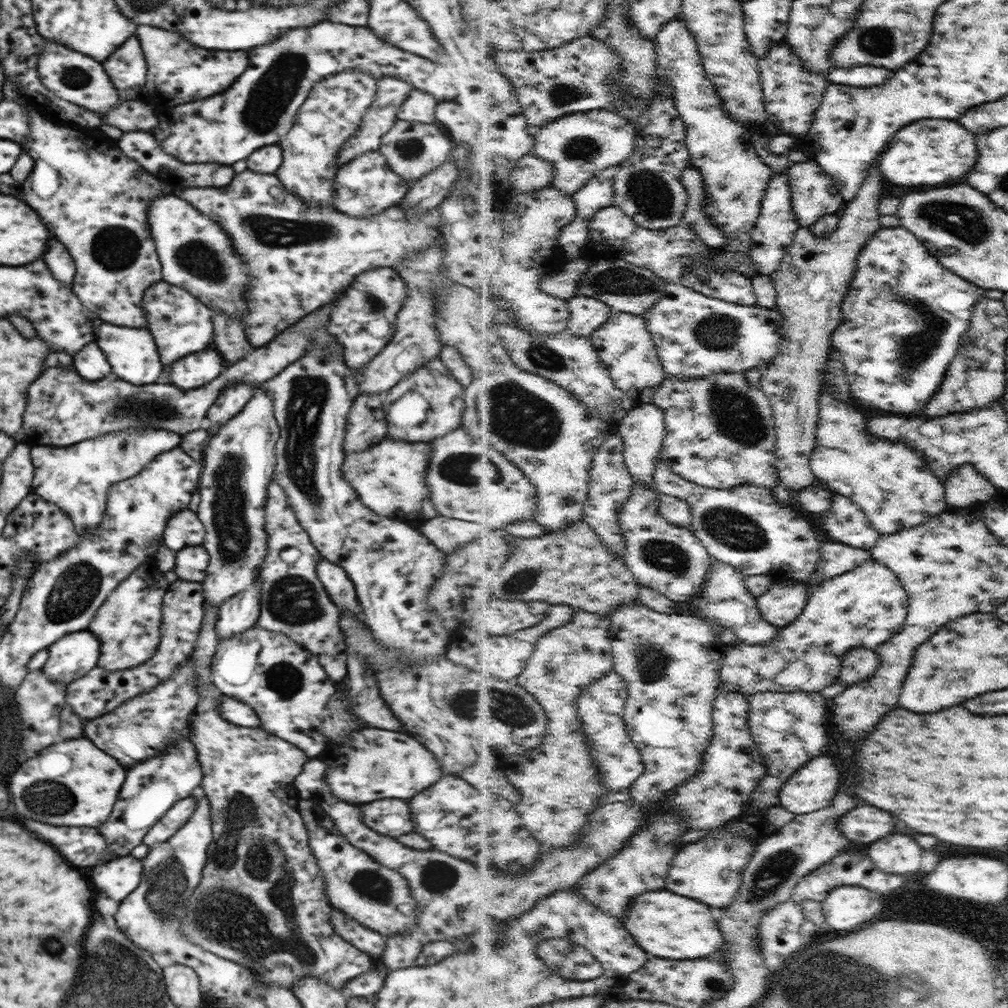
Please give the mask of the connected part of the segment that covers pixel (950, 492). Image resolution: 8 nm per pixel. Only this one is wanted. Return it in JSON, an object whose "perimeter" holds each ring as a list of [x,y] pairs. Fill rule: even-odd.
{"perimeter":[[[973,464],[956,467],[945,478],[945,495],[949,508],[973,507],[976,501],[986,502],[995,492],[996,487],[980,474]]]}

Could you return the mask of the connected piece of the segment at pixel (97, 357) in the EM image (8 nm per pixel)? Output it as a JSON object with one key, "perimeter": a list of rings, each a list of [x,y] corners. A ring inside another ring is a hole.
{"perimeter":[[[94,342],[86,344],[82,350],[79,350],[72,357],[73,366],[78,375],[88,381],[113,377],[108,376],[112,372],[110,364],[106,362],[106,356],[102,354],[102,350]]]}

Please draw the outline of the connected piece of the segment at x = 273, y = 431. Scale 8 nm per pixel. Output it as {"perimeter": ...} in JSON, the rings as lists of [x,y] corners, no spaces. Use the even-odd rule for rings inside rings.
{"perimeter":[[[255,386],[252,398],[234,418],[221,425],[214,436],[207,442],[203,452],[203,460],[199,493],[201,502],[198,506],[197,518],[205,526],[203,547],[209,554],[207,575],[203,584],[204,608],[212,605],[217,609],[233,594],[241,593],[260,572],[260,564],[264,564],[267,555],[267,534],[265,531],[266,501],[268,485],[276,466],[275,446],[279,439],[279,426],[273,413],[273,398],[265,390]]]}

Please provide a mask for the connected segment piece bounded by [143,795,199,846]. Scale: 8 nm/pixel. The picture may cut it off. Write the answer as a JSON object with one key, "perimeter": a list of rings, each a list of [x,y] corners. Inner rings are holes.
{"perimeter":[[[191,795],[189,798],[175,802],[167,813],[162,815],[157,824],[144,835],[143,843],[153,846],[166,842],[171,836],[174,836],[174,833],[188,822],[198,799],[195,798],[195,795]]]}

